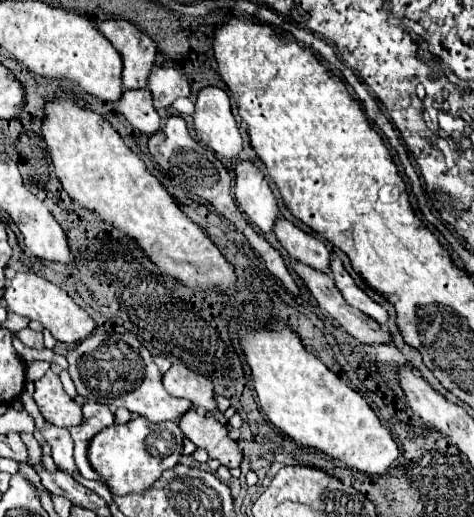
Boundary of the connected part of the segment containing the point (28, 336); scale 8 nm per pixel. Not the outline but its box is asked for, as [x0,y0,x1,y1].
[16,329,44,349]

